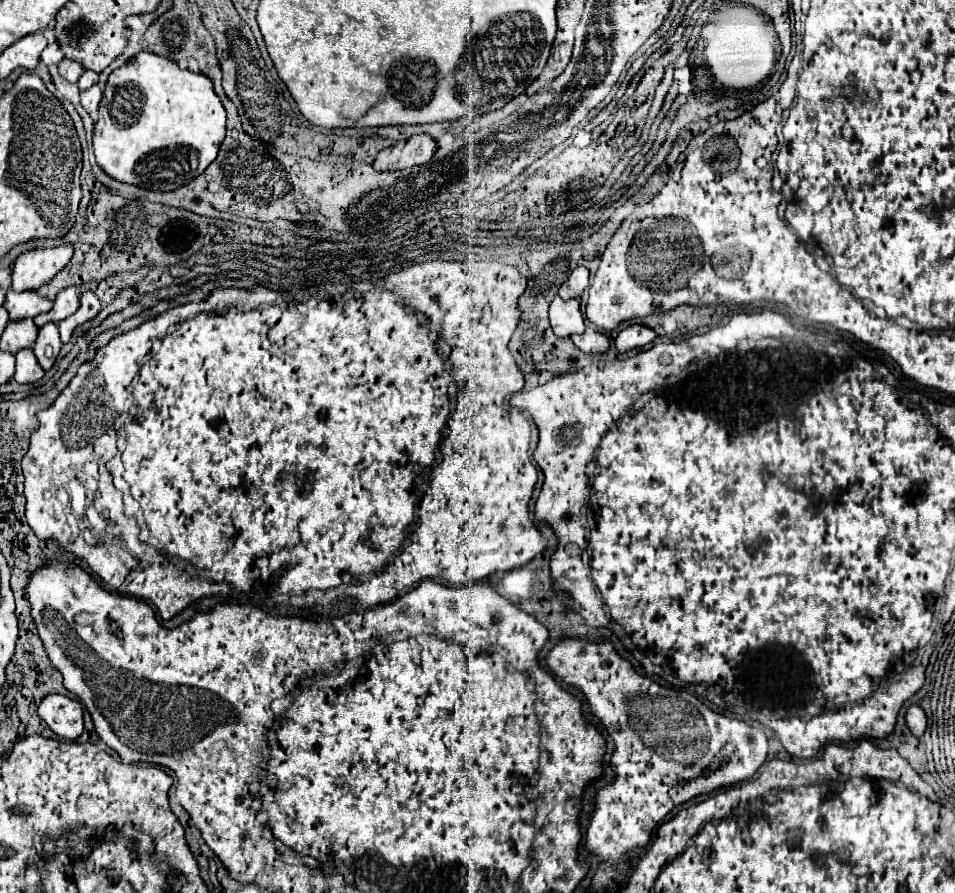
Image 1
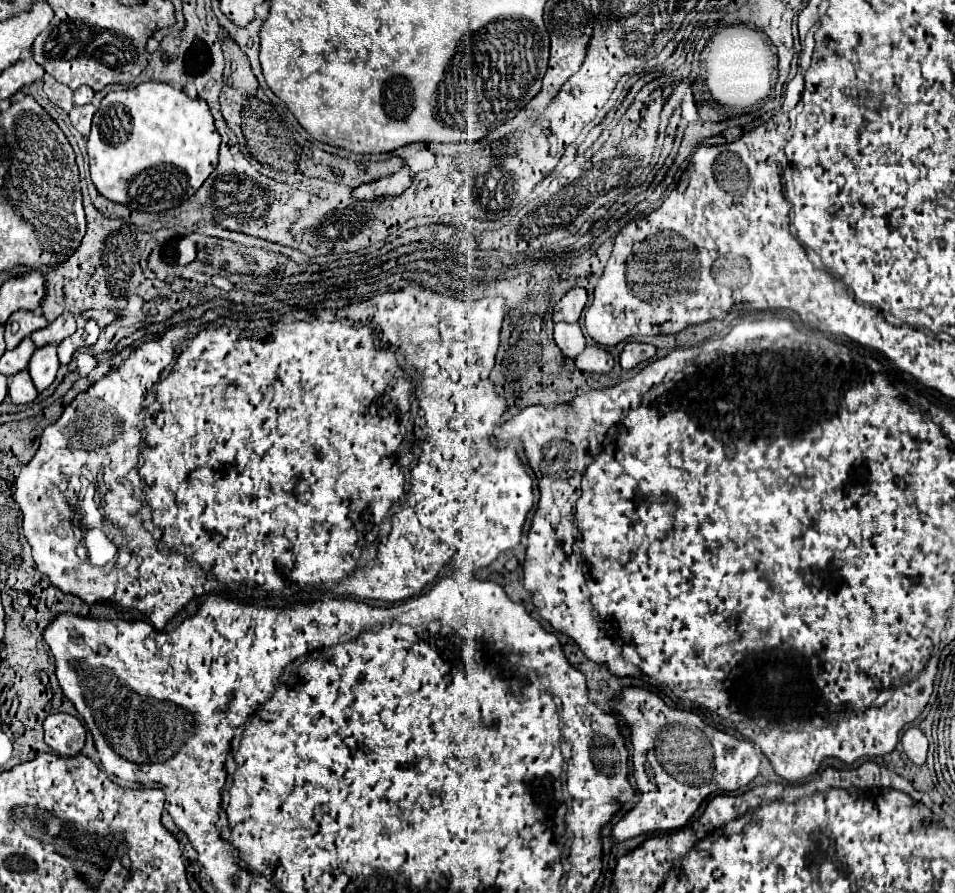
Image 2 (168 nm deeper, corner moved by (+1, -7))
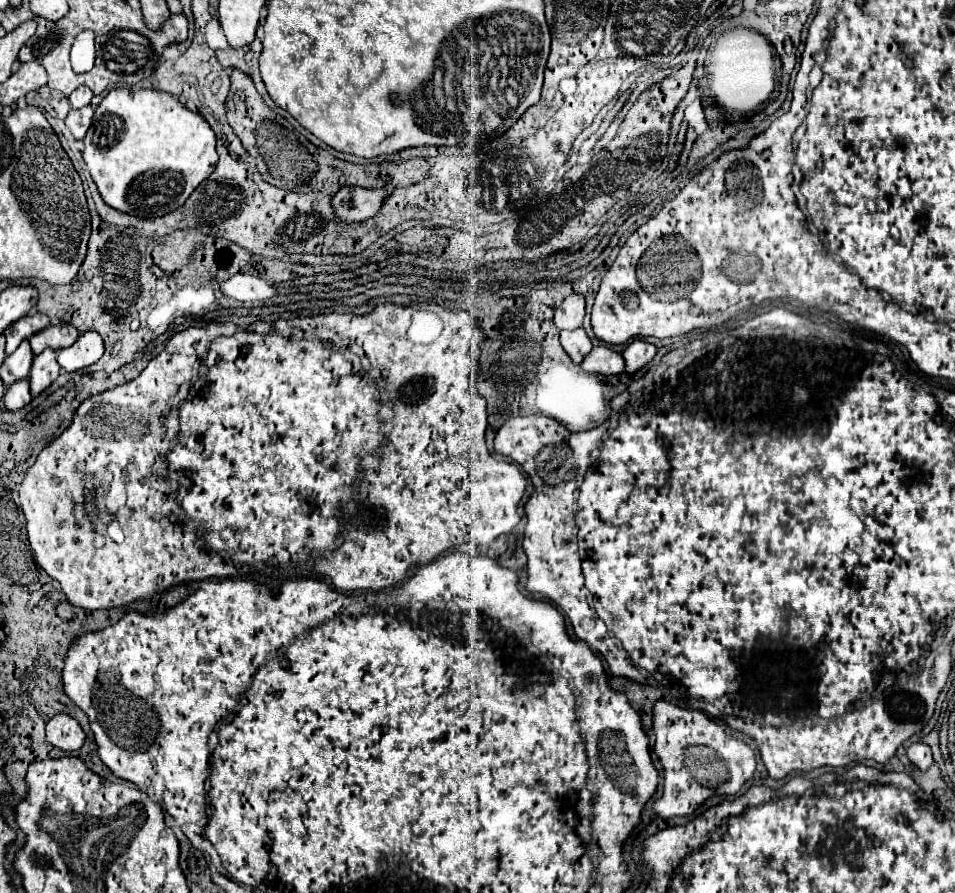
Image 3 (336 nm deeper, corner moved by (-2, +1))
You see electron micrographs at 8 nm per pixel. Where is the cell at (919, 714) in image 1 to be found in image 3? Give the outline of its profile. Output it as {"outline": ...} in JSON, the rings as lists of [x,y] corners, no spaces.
{"outline":[[[913,743],[913,745],[907,749],[907,755],[909,755],[909,759],[911,759],[919,769],[927,769],[927,767],[933,763],[931,749],[929,749],[929,745],[925,745],[925,743]]]}

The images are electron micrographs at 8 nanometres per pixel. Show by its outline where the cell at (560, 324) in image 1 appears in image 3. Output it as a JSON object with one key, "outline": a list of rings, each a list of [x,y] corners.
{"outline":[[[583,327],[571,329],[571,331],[561,331],[561,347],[567,351],[567,355],[579,365],[583,357],[591,351],[591,339],[587,337]]]}

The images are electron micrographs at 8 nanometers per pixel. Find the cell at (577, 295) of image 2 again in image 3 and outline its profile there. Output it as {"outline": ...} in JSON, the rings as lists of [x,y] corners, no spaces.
{"outline":[[[573,293],[555,311],[555,325],[557,329],[577,329],[581,327],[583,317],[585,317],[585,297]]]}

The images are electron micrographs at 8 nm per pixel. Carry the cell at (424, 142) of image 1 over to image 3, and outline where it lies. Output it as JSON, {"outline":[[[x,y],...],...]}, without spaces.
{"outline":[[[343,187],[333,195],[333,209],[339,219],[351,221],[367,221],[379,213],[387,199],[387,189],[363,189],[363,187]]]}

